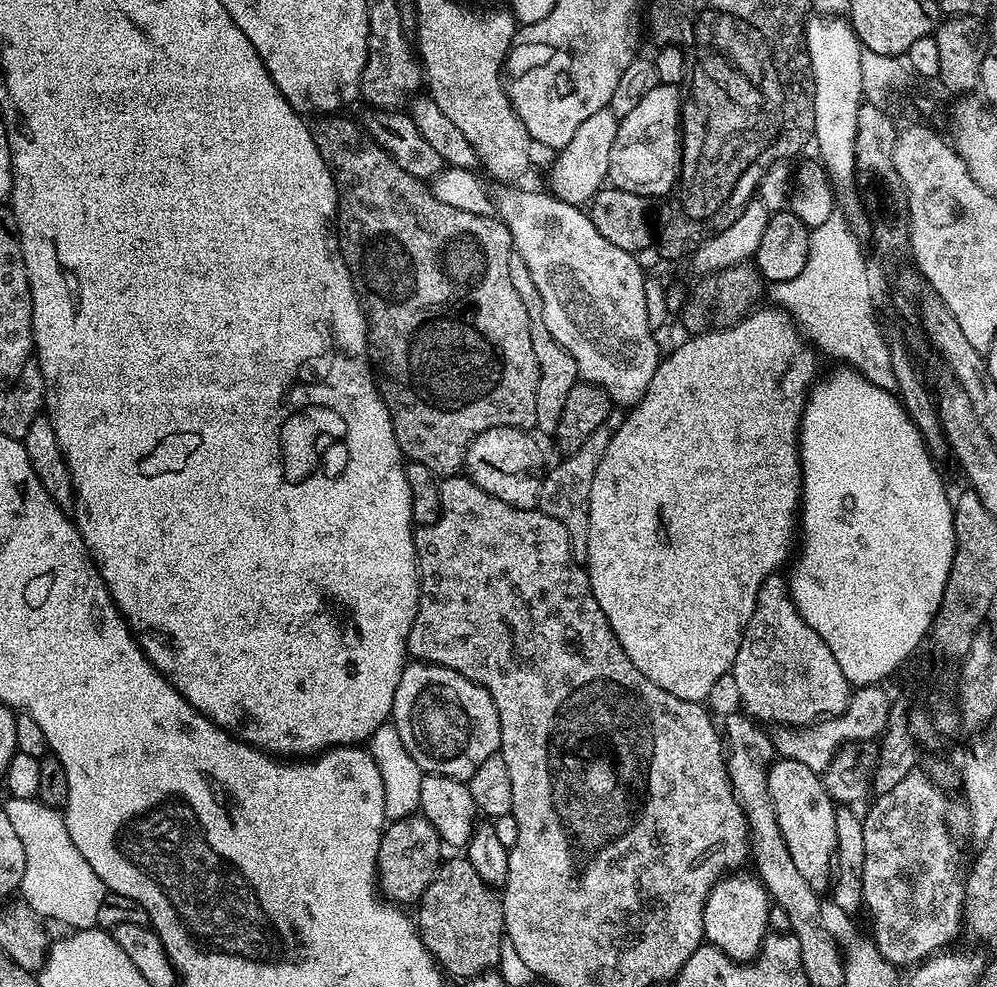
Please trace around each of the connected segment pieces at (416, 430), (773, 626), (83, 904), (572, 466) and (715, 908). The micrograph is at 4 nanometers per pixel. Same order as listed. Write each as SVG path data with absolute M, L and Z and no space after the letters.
M324 114L319 118L311 121L312 137L314 138L314 146L318 146L318 154L322 154L322 162L326 162L326 166L330 170L330 174L334 178L334 186L336 187L336 218L334 221L334 232L340 241L340 252L344 255L346 266L350 270L350 278L354 290L360 299L360 305L364 311L364 317L368 323L368 355L374 373L376 387L380 389L380 398L388 408L388 413L392 419L394 426L394 438L398 442L400 451L404 453L409 461L421 463L431 470L433 477L443 478L446 476L455 476L463 469L464 455L470 446L470 442L474 438L478 438L478 434L482 434L491 428L498 426L510 426L511 428L522 428L532 430L536 428L536 415L538 414L538 358L534 358L534 345L530 343L530 322L526 314L526 306L522 306L522 298L518 298L518 293L515 292L514 286L510 282L510 254L514 251L512 246L512 235L503 220L495 215L483 216L482 214L470 214L466 210L457 210L454 206L446 206L446 202L438 202L438 198L434 198L431 194L429 185L425 181L419 180L414 174L406 174L406 170L402 170L402 166L398 166L398 162L394 162L392 155L384 148L379 148L374 141L371 140L362 131L361 125L356 124L352 120L347 120L344 114Z
M780 574L767 576L758 590L754 614L744 631L742 646L738 646L731 673L738 682L743 711L760 722L777 720L775 723L780 726L807 726L821 718L831 718L848 707L850 685L842 674L842 666L838 666L834 654L830 654L830 646L806 626L788 593L788 581Z
M9 797L4 804L7 818L13 823L26 853L26 870L20 894L25 904L41 919L56 920L80 931L97 925L97 914L108 895L107 888L93 867L82 857L66 828L63 813L39 800Z
M605 426L594 430L578 450L567 453L561 464L547 469L541 482L539 511L550 518L562 522L566 526L566 534L572 543L572 557L584 562L588 559L588 531L590 530L590 486L594 486L594 474L598 470L598 462L602 462L602 454L606 454L606 446L610 446L613 429Z
M728 874L724 879L719 880L710 890L704 907L704 939L713 944L718 950L722 950L732 960L747 962L755 960L760 952L760 947L765 936L769 935L770 925L768 914L770 911L770 897L764 885L760 883L755 875L740 876L744 874Z

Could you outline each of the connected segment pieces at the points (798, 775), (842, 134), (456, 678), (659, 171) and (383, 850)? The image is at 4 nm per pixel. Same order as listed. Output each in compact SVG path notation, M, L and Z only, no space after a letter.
M777 759L768 770L768 795L786 850L790 850L790 858L794 858L794 866L798 866L802 878L810 882L814 891L827 893L834 880L837 805L829 798L821 773L810 770L810 766L802 766L802 762Z
M832 14L813 15L804 26L804 40L808 44L808 57L812 63L814 148L816 144L820 151L818 159L832 179L839 207L849 221L855 222L860 216L860 208L862 212L862 200L856 189L856 131L858 110L864 96L860 61L862 45L851 25Z
M405 663L398 690L394 690L394 706L390 720L396 725L406 750L410 750L410 758L418 762L421 772L425 774L446 775L467 782L474 770L478 770L478 766L486 762L486 758L497 755L500 750L498 710L490 694L475 680L441 664Z
M658 83L626 117L619 119L618 134L614 134L614 146L610 149L608 180L611 187L621 188L630 194L657 198L675 189L680 166L680 142L682 139L682 92L677 85Z
M421 814L391 821L380 834L376 874L378 891L383 899L397 905L415 905L434 882L436 871L442 863L442 841L438 830Z

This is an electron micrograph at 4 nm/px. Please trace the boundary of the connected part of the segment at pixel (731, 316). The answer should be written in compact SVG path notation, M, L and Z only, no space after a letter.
M752 262L735 264L717 272L709 272L697 280L700 281L697 282L696 289L690 294L687 293L678 312L681 322L684 323L685 333L694 336L734 326L761 303L760 295L763 292L765 295L766 292L766 281Z

